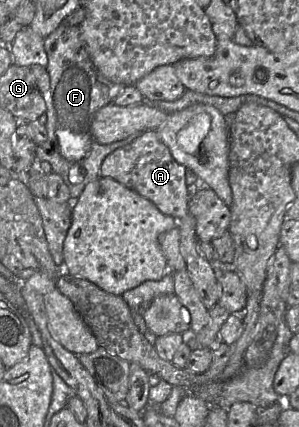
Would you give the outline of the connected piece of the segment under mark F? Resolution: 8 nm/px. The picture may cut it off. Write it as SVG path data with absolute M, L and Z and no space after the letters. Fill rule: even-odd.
M60 24L45 38L44 49L48 56L46 70L50 76L50 89L44 95L47 140L37 145L36 161L51 164L51 173L62 177L73 202L89 182L100 176L101 164L106 156L130 144L141 133L107 145L99 144L91 134L90 125L96 111L113 102L126 86L108 80L97 70L81 40L79 25Z

